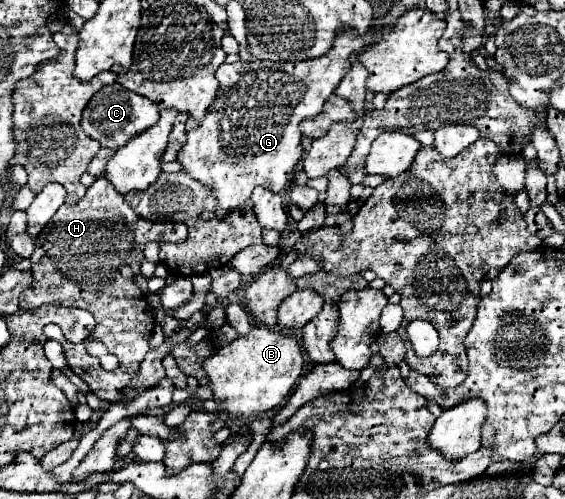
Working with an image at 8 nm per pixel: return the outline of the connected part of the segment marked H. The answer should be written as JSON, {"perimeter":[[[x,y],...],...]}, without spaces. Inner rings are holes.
{"perimeter":[[[98,178],[86,192],[86,196],[76,202],[76,204],[62,204],[58,208],[58,212],[52,216],[52,220],[48,222],[48,226],[44,226],[44,230],[36,236],[36,248],[34,254],[30,256],[32,262],[32,286],[30,292],[28,288],[24,290],[24,294],[20,294],[19,308],[21,310],[29,310],[38,308],[44,304],[58,304],[58,306],[76,306],[88,310],[94,320],[96,320],[96,328],[85,342],[73,344],[67,341],[63,333],[61,333],[61,344],[64,349],[66,362],[70,364],[72,372],[78,374],[92,390],[98,398],[108,400],[108,402],[116,402],[122,400],[124,390],[128,390],[130,386],[134,386],[130,380],[136,378],[138,370],[140,370],[140,362],[144,360],[146,352],[150,350],[148,340],[152,336],[152,330],[156,326],[156,318],[154,318],[154,308],[148,304],[148,300],[144,300],[144,292],[140,290],[138,284],[134,284],[134,276],[140,272],[140,266],[144,262],[144,246],[148,242],[184,242],[188,238],[188,228],[182,222],[150,222],[142,216],[138,216],[124,200],[122,194],[116,194],[116,190],[112,190],[112,186],[108,186],[106,178]],[[89,340],[98,340],[104,342],[108,352],[114,354],[120,362],[120,366],[112,372],[104,370],[100,366],[98,358],[92,358],[87,352],[87,344]]]}

